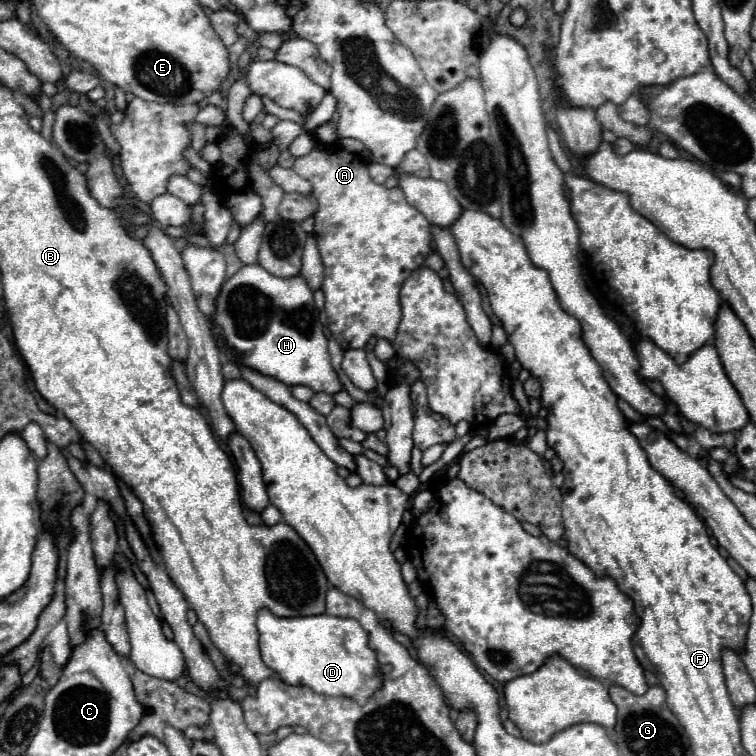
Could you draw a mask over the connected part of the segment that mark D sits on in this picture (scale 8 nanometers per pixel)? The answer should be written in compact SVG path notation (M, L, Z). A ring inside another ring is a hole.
M262 608L256 628L260 634L258 646L262 662L288 686L308 686L318 694L350 696L358 704L364 704L368 696L380 688L382 672L390 670L378 668L376 654L368 648L368 634L352 618L328 614L280 618L268 608Z

